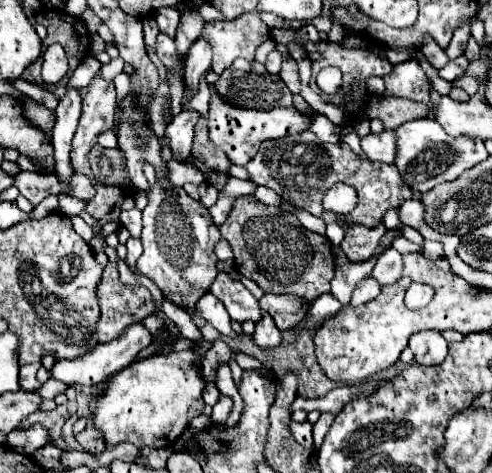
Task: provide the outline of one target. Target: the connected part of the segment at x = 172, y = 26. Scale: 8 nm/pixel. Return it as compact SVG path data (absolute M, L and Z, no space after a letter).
M162 7L162 9L158 9L158 13L156 13L156 23L158 23L160 31L166 33L168 37L172 37L172 39L174 39L178 21L180 21L180 13L178 13L176 9L172 9L172 7Z

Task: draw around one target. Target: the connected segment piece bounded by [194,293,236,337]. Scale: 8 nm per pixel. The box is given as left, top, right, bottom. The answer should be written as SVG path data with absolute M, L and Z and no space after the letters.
M204 293L198 299L198 309L194 309L204 321L208 321L214 329L218 329L222 335L228 337L236 337L236 333L230 327L230 315L226 313L226 307L212 295L212 293Z

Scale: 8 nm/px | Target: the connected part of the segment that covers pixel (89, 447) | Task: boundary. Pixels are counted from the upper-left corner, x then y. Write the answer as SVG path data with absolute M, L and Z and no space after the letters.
M86 425L86 429L76 435L76 441L84 447L86 453L96 453L98 455L106 447L106 441L102 441L102 437L98 437L98 429L94 429L92 425Z

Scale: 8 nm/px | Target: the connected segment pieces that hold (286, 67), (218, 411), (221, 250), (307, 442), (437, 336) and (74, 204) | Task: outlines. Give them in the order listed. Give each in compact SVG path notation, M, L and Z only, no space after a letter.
M284 55L282 69L280 69L280 79L288 85L288 89L296 95L300 93L300 81L298 81L298 65L290 55Z
M220 395L218 403L212 407L212 417L210 417L210 419L212 419L212 423L222 425L222 423L228 419L230 409L232 409L232 399L230 399L230 397L226 397L226 395Z
M226 239L216 243L216 255L218 255L220 261L232 261L234 253L232 253L232 247L230 247L230 243Z
M290 419L290 433L292 437L306 449L312 449L312 423L304 421L304 423L296 423Z
M418 331L410 335L410 349L416 363L420 365L438 365L446 359L446 339L438 331Z
M57 195L59 210L67 216L80 215L85 209L85 202L67 195Z

